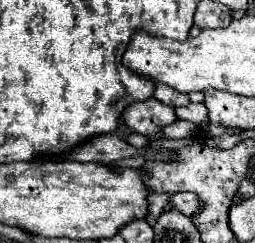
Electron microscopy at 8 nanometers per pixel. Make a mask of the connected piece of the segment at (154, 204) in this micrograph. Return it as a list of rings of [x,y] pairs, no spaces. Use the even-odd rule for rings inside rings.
[[[152,193],[149,195],[149,217],[147,218],[147,221],[151,227],[157,222],[157,219],[164,211],[164,207],[170,202],[170,198],[170,193]]]

